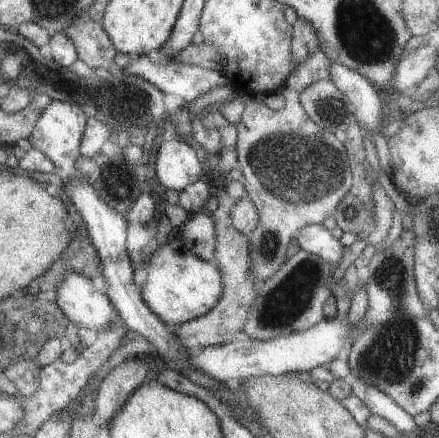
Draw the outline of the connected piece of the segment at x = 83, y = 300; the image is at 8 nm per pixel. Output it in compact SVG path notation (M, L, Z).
M67 273L61 279L57 285L57 303L74 324L98 333L117 316L107 296L95 288L93 278L81 273Z

